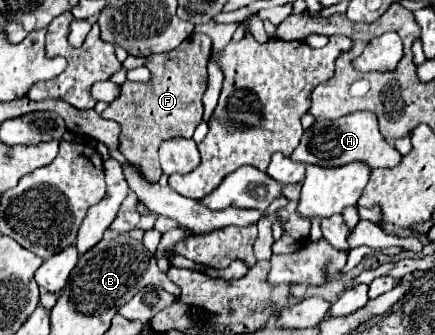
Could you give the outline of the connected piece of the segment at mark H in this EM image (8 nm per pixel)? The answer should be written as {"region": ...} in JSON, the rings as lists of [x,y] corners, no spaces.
{"region":[[[354,112],[336,120],[316,120],[302,136],[298,148],[290,156],[294,162],[338,168],[350,162],[364,162],[370,168],[392,168],[400,162],[400,154],[394,146],[390,146],[380,130],[378,120],[370,112]]]}

